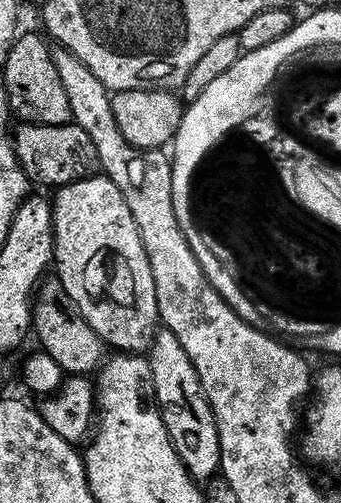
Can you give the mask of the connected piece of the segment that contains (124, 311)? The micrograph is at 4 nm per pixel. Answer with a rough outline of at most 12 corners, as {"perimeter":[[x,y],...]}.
{"perimeter":[[103,176],[59,187],[54,274],[109,347],[160,313],[138,224]]}

